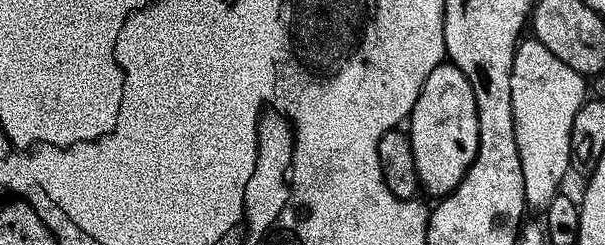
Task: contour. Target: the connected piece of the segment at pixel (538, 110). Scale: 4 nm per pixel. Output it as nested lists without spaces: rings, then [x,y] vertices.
[[[536,40],[524,41],[515,52],[513,64],[513,112],[517,128],[517,148],[521,152],[521,168],[525,172],[525,196],[532,211],[546,211],[547,205],[564,189],[563,181],[571,174],[571,137],[573,120],[589,100],[588,79],[553,56],[548,48]]]

